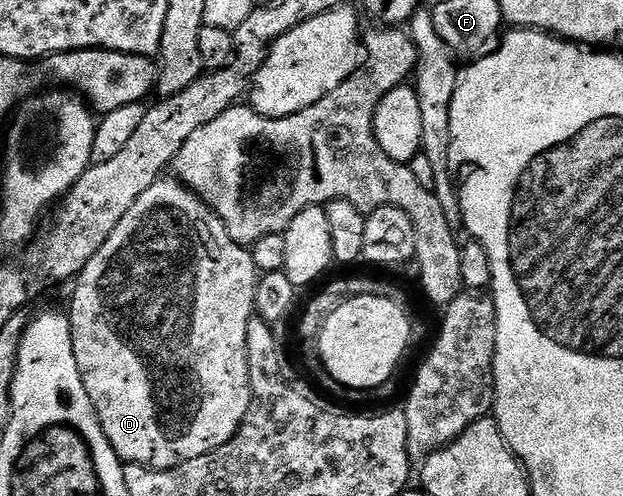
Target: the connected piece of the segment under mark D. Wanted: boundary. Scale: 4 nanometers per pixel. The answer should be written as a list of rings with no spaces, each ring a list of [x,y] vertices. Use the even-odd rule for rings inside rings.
[[[162,177],[157,183],[150,185],[150,189],[146,189],[146,193],[142,193],[142,197],[138,197],[138,201],[130,205],[130,213],[126,213],[122,221],[118,221],[118,229],[114,229],[114,233],[106,237],[106,245],[102,245],[102,249],[98,249],[98,253],[90,257],[86,269],[82,269],[76,276],[76,288],[72,291],[72,311],[67,312],[68,319],[72,322],[74,361],[78,365],[78,373],[82,373],[82,385],[86,385],[86,393],[90,393],[90,401],[100,418],[102,433],[106,433],[106,441],[110,441],[114,453],[124,463],[137,463],[151,467],[154,471],[165,471],[186,461],[194,461],[194,457],[202,457],[218,450],[240,432],[240,426],[244,424],[244,418],[252,404],[246,325],[250,325],[256,310],[254,293],[257,278],[258,272],[251,250],[245,244],[236,243],[218,216],[175,177]]]

